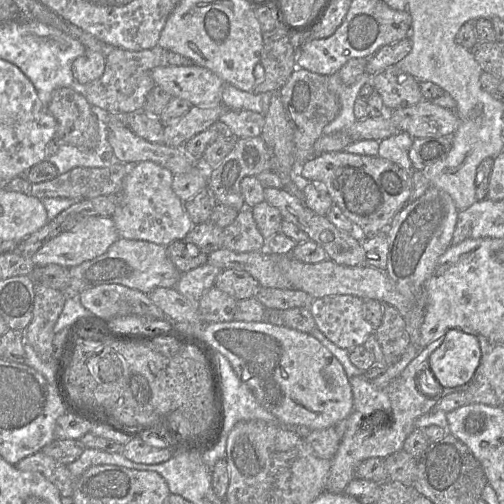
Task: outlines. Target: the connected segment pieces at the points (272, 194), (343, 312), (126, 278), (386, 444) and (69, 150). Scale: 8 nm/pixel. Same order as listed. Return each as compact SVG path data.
M275 188L264 189L264 198L268 204L280 211L283 220L295 224L308 235L310 240L319 244L327 253L328 259L347 267L365 266L365 252L359 241L350 233L336 228L326 216L314 213L305 205L304 200L300 200L284 189Z
M331 295L314 299L310 307L317 328L336 346L351 350L362 346L375 332L364 317L364 300L352 295Z
M119 238L101 256L69 268L70 283L66 296L78 296L81 292L103 284L119 284L149 294L152 290L174 288L182 273L167 254L167 248L142 240Z
M444 336L431 342L428 346L423 348L419 354L407 365L402 373L393 380L385 389L388 393L391 402L391 421L389 426L383 426L377 430L364 430L361 428L361 424L364 422L363 414L352 411L350 416L347 418L346 431L342 437L339 448L331 459L330 472L326 481L325 491L339 494L343 493L348 483L355 478L355 472L358 465L368 458L383 458L385 459L389 455L396 453L403 449L404 441L408 435L415 429L415 421L421 415L429 413L432 409L441 401L443 397L454 392L461 392L468 389L469 385L460 385L452 388L443 387L434 373L430 369L429 356L433 353L443 342Z
M62 143L56 154L47 159L57 168L59 174L64 174L76 167L103 168L110 164L94 150L80 150L65 143Z

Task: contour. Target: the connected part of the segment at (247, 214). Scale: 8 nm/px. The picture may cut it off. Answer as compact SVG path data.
M252 208L239 211L233 223L223 229L223 248L235 252L266 250L266 239L257 227Z

